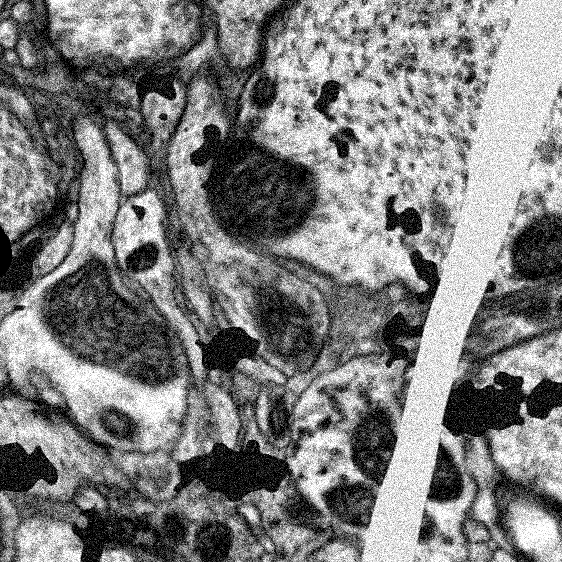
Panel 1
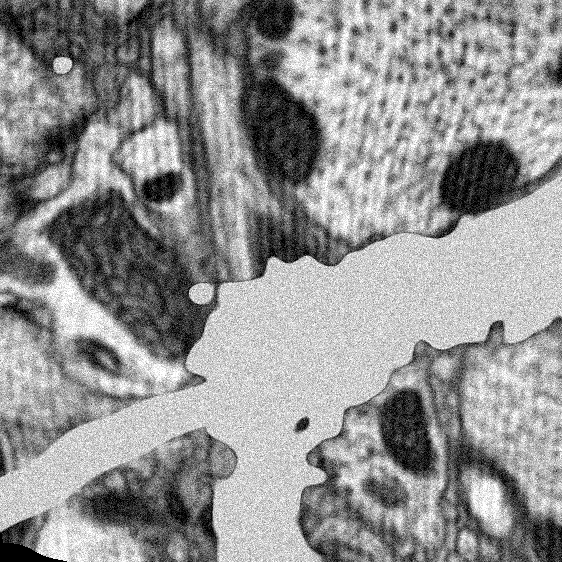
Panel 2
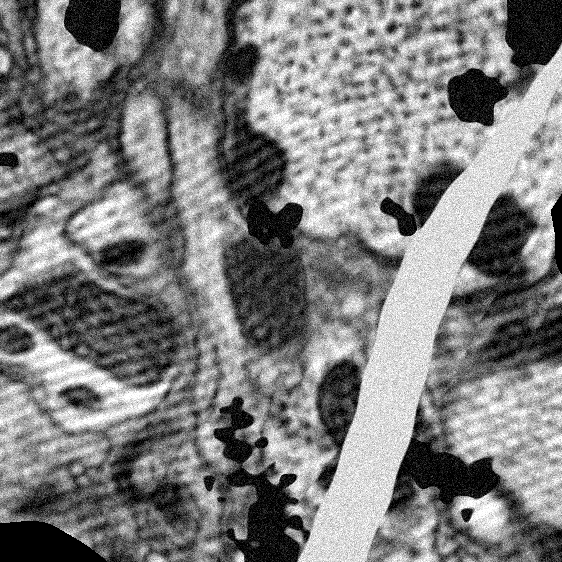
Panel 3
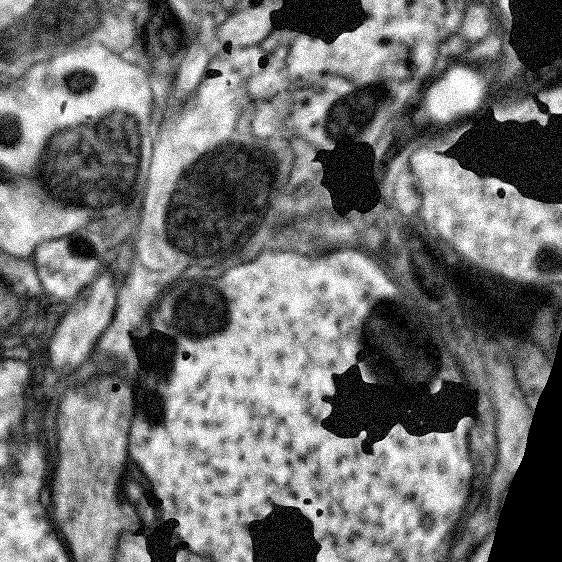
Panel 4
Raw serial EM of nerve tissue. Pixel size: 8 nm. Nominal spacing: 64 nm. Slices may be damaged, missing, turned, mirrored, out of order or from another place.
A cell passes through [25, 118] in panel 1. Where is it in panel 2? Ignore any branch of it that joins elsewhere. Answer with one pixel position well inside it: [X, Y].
[42, 40]

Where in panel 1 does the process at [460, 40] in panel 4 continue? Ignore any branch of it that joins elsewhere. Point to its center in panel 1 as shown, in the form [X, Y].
[475, 532]

